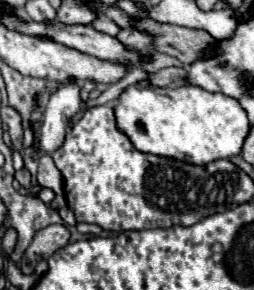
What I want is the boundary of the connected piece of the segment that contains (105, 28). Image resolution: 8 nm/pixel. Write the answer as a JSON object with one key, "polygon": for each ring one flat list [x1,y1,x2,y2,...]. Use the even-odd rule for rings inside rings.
{"polygon":[[98,16,90,26,96,28,98,32,104,32,104,34,110,34,110,36,116,36,120,32,120,28,110,18,106,18,106,16]]}

